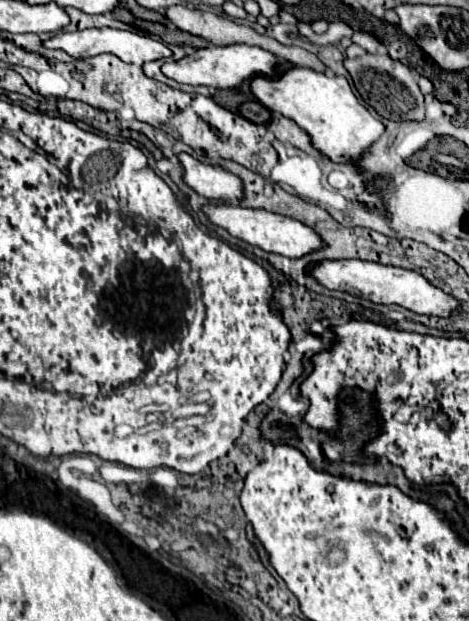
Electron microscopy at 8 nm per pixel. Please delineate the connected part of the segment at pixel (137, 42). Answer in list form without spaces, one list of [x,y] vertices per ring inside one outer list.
[[[105,27],[105,29],[83,29],[83,31],[75,31],[75,33],[61,31],[61,33],[53,35],[51,39],[43,41],[43,47],[61,49],[61,51],[65,51],[67,55],[71,55],[75,59],[85,59],[85,57],[93,57],[93,55],[101,55],[101,53],[111,53],[111,55],[117,55],[121,61],[137,63],[137,65],[143,65],[145,61],[171,57],[169,47],[161,41],[155,41],[151,37],[145,37],[145,35],[139,35],[139,33],[133,33],[133,31],[121,31],[121,29],[109,29],[109,27]]]

